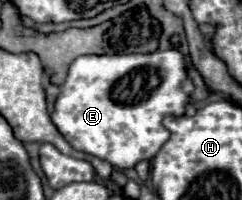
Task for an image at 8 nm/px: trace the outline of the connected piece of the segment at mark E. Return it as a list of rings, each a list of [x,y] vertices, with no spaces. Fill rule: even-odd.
[[[179,49],[123,55],[83,55],[71,63],[51,119],[73,149],[105,159],[113,167],[129,169],[143,159],[155,157],[163,141],[169,137],[167,129],[163,127],[163,119],[167,115],[181,117],[185,113],[185,105],[193,101],[193,89],[189,65]]]

